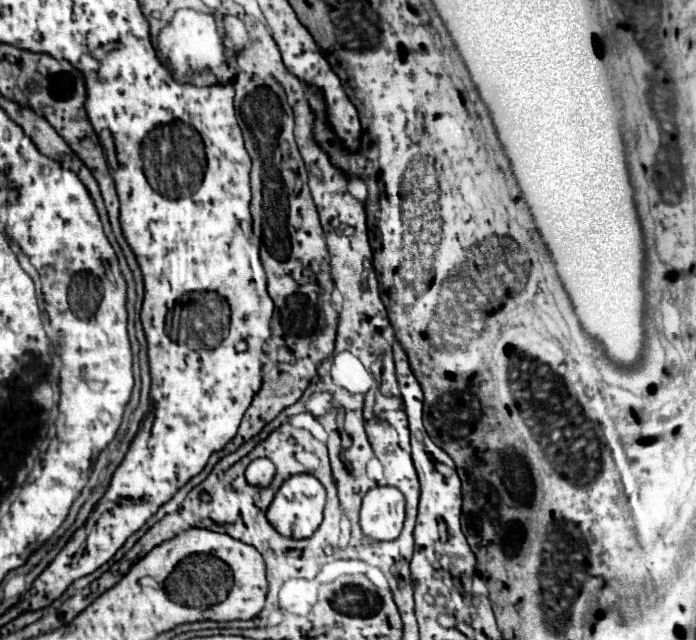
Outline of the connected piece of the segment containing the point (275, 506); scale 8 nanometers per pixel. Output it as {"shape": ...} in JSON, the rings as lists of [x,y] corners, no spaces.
{"shape":[[[308,473],[292,475],[290,479],[286,479],[282,483],[280,491],[276,493],[274,501],[270,503],[268,521],[276,527],[278,533],[292,537],[292,539],[304,539],[304,537],[310,537],[320,527],[324,503],[326,503],[324,485],[314,475],[308,475]]]}

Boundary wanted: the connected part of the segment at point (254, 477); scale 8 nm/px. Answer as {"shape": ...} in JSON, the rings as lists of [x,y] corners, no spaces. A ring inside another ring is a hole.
{"shape":[[[256,459],[246,467],[246,481],[254,487],[268,487],[276,475],[276,467],[270,459]]]}

